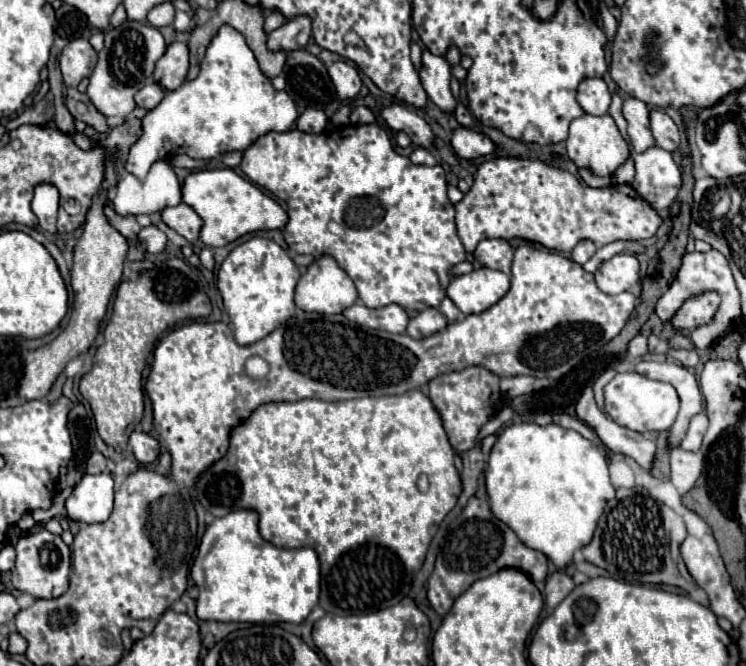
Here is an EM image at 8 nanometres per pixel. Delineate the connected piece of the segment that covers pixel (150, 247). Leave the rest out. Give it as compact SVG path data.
M157 226L141 228L141 232L139 232L137 238L139 238L141 246L143 246L149 254L159 254L159 252L163 252L165 242L167 242L167 236L165 236Z

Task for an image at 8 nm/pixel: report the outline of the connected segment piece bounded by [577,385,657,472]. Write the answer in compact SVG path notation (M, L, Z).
M591 385L586 386L580 395L579 402L577 402L577 416L597 432L601 442L611 452L633 458L647 472L653 470L655 452L657 452L655 444L645 434L623 428L615 424L611 418L607 418L595 404Z

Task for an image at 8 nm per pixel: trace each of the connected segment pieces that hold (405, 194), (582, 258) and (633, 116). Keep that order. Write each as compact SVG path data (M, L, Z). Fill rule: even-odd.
M377 123L361 124L361 126L343 126L337 132L321 132L321 134L307 134L301 130L287 130L287 132L267 132L259 136L245 152L243 152L243 162L241 170L249 176L251 182L257 186L269 190L275 198L283 200L287 204L287 214L289 222L283 226L283 238L291 250L297 254L309 254L315 260L323 256L335 258L335 262L349 274L349 278L355 282L359 298L365 306L369 308L383 308L387 304L399 304L405 310L425 310L425 308L439 308L441 300L445 298L445 288L449 284L449 268L465 260L465 250L463 244L457 236L457 226L455 226L455 206L447 198L447 180L445 180L445 170L437 166L415 166L411 164L409 158L399 156L395 152L391 138L387 131Z
M581 240L581 242L573 248L571 258L573 258L577 264L585 264L595 252L597 252L597 248L595 248L595 244L593 244L591 240Z
M627 96L623 100L623 116L627 120L627 132L635 152L643 152L655 144L651 140L651 126L649 126L649 106L643 100Z

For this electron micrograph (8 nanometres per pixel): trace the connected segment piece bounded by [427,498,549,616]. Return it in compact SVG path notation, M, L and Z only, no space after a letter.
M471 498L457 520L451 522L441 542L435 570L427 580L427 598L433 610L439 616L445 616L455 602L455 596L467 590L475 580L487 578L501 568L519 568L521 572L527 572L527 576L531 576L531 580L537 584L547 576L547 562L549 560L543 552L525 546L505 522L493 516L487 500Z

